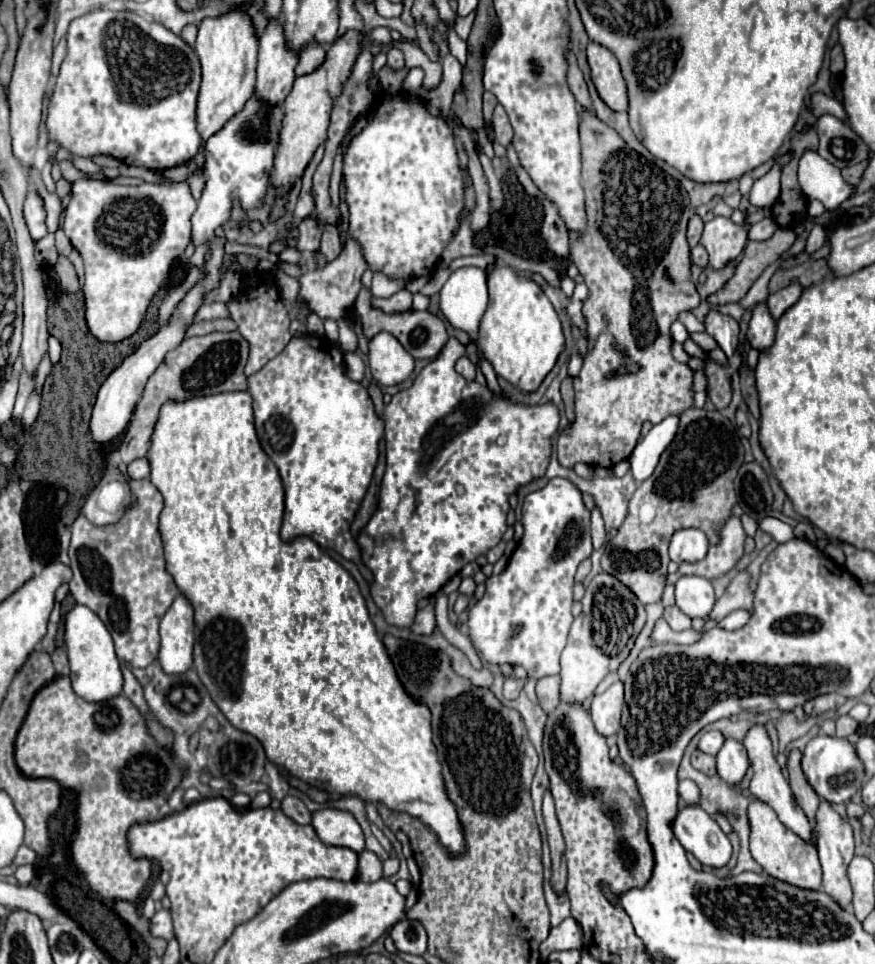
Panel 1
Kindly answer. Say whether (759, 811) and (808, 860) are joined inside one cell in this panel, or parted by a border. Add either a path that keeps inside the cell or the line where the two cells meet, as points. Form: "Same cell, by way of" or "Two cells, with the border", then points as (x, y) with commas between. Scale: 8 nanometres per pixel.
Same cell, by way of (803, 859)

